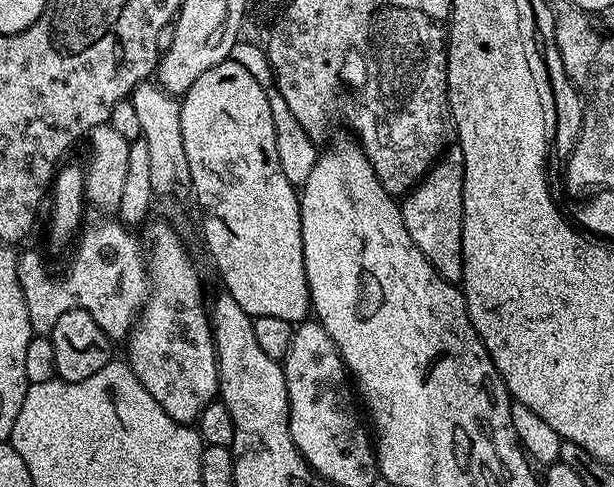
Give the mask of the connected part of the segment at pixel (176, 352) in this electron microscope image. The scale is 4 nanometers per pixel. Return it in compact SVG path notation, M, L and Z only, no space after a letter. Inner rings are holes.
M168 222L152 223L144 228L143 234L147 244L149 297L138 314L135 330L128 336L127 362L135 377L139 377L143 389L163 405L167 417L193 425L203 409L207 409L219 395L211 315L207 310L207 299L205 303L205 291L201 288L201 275L184 241L168 227Z

